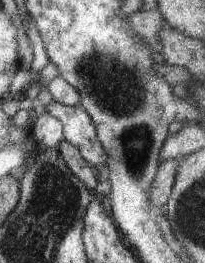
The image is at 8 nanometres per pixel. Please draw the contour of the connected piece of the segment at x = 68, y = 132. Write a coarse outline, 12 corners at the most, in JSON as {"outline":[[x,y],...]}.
{"outline":[[55,101],[45,110],[62,122],[64,140],[79,149],[97,174],[106,152],[81,106]]}

